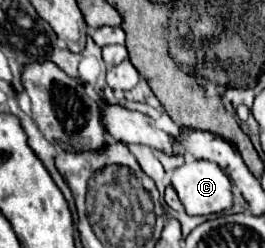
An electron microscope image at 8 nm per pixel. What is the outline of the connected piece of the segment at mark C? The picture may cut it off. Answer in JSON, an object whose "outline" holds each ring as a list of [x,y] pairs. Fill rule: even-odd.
{"outline":[[[187,159],[181,167],[177,167],[171,175],[171,185],[177,191],[187,215],[209,215],[209,213],[221,213],[227,211],[233,205],[233,193],[231,193],[231,181],[221,171],[217,163],[203,161],[203,159]]]}

